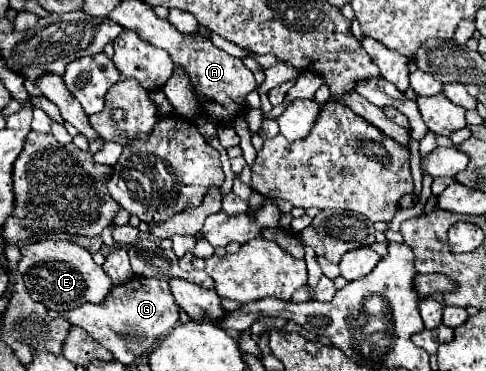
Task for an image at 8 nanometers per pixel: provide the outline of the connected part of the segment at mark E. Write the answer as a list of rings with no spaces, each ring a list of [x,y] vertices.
[[[40,240],[30,242],[22,248],[22,258],[18,264],[18,272],[24,278],[24,284],[32,296],[32,300],[42,302],[48,310],[70,310],[80,306],[80,302],[102,302],[112,288],[110,278],[104,274],[102,266],[92,262],[88,250],[74,242],[66,240]]]

